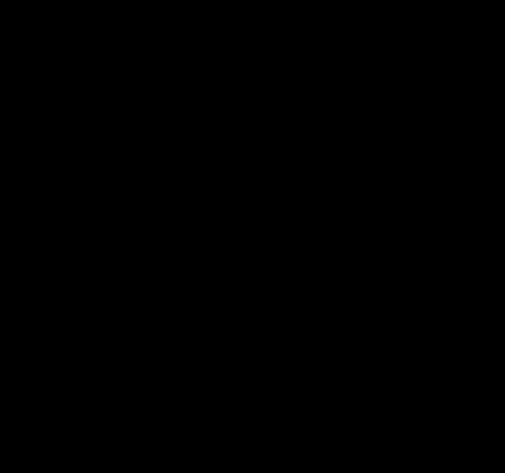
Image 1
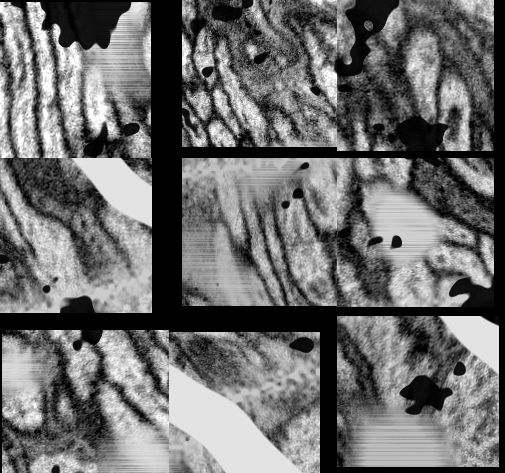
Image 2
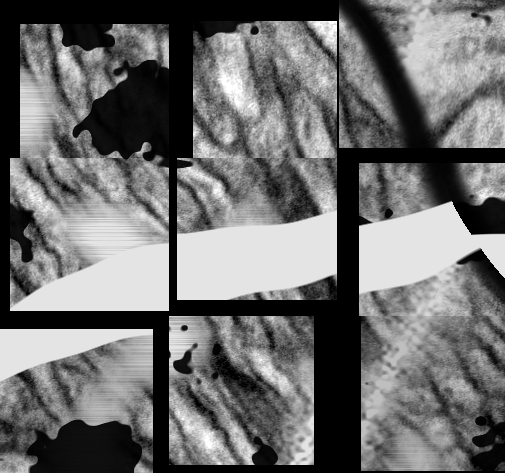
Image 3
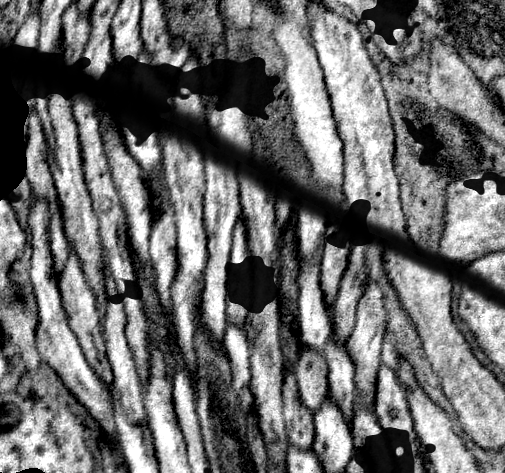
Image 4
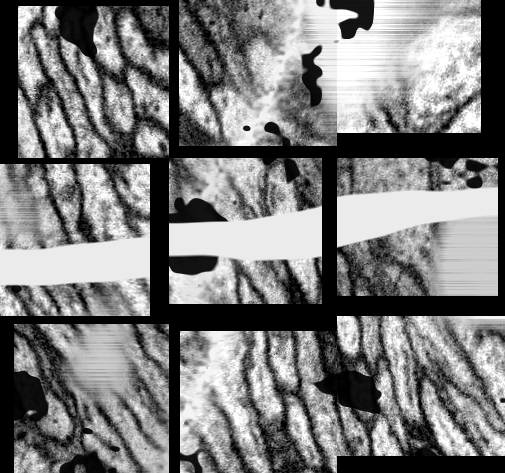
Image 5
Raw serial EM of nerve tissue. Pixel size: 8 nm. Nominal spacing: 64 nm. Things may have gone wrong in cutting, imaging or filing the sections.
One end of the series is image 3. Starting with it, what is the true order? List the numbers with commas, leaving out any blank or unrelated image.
3, 4, 5, 2

